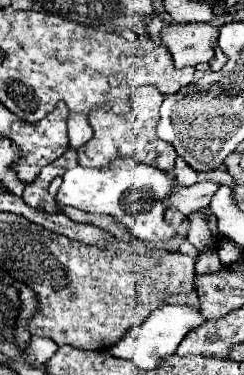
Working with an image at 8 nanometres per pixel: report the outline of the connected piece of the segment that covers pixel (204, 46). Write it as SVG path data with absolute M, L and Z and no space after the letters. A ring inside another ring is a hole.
M203 22L193 24L169 24L161 30L161 38L167 50L173 56L175 68L197 66L201 62L209 62L213 58L213 42L217 28Z

